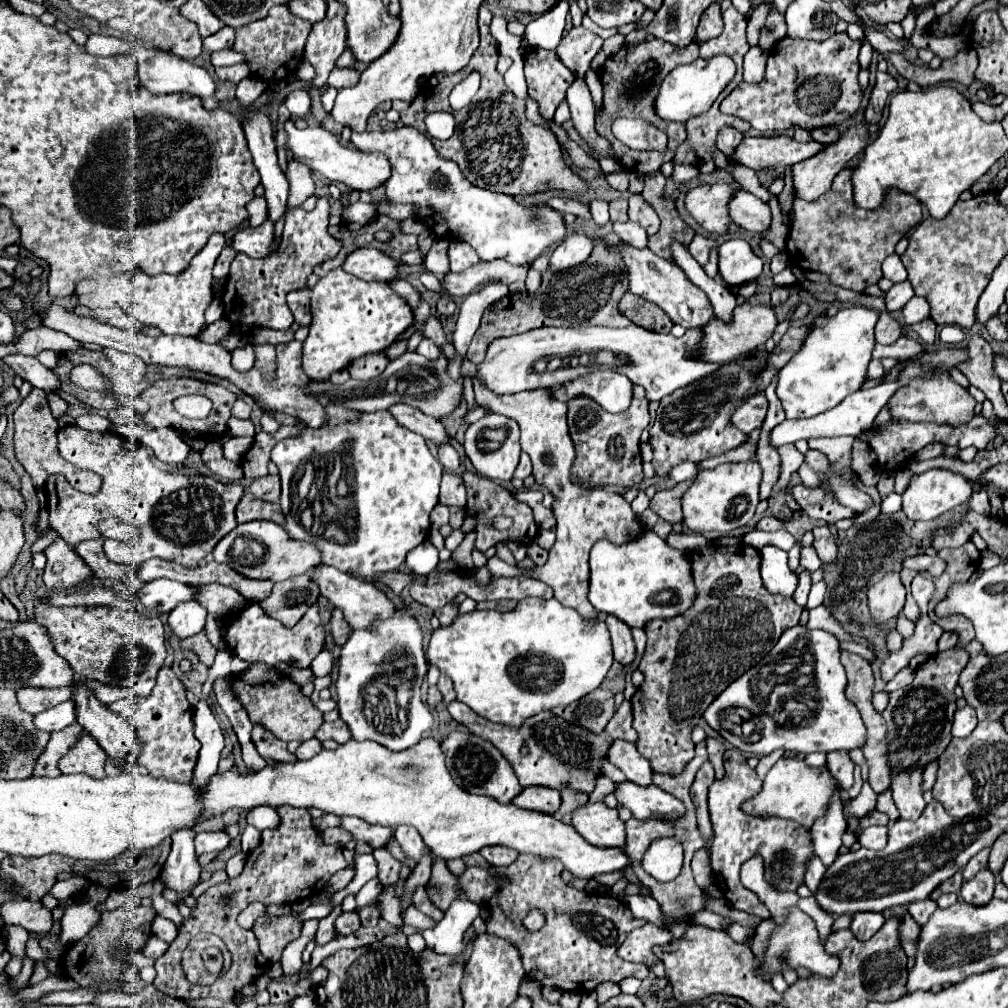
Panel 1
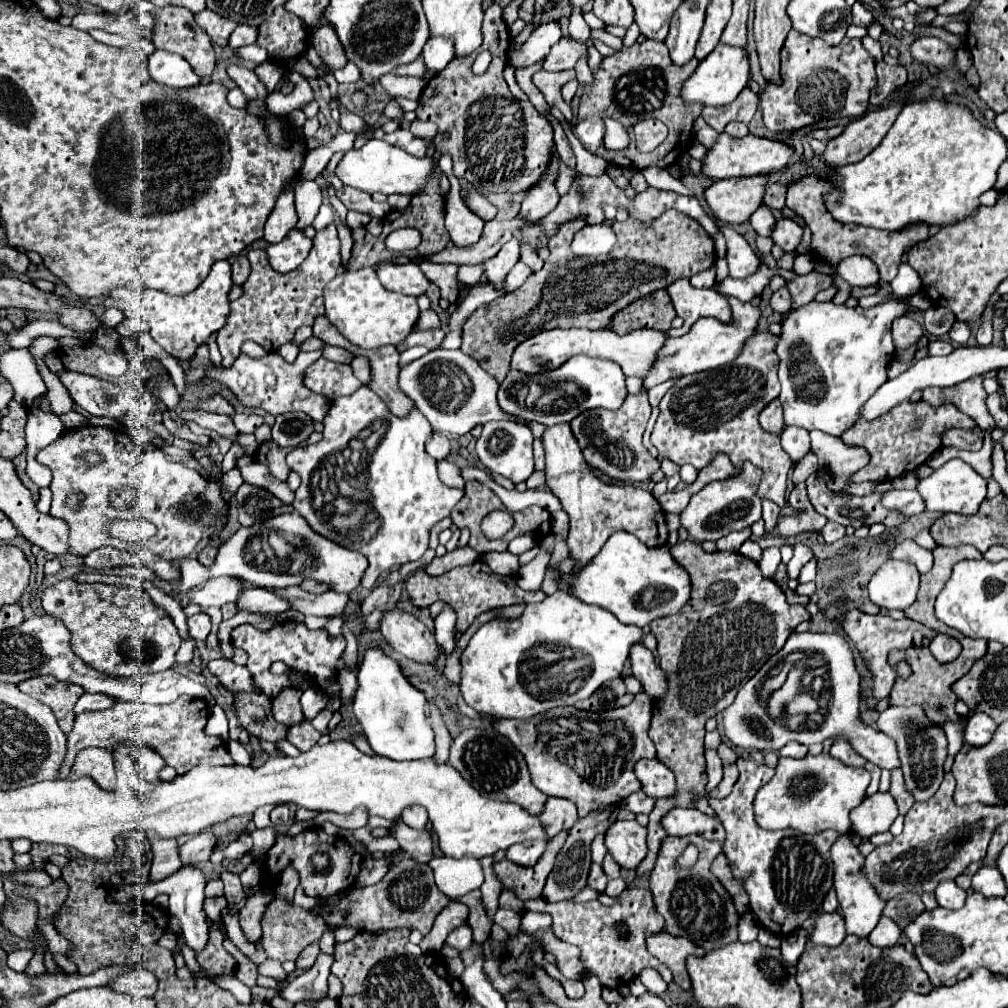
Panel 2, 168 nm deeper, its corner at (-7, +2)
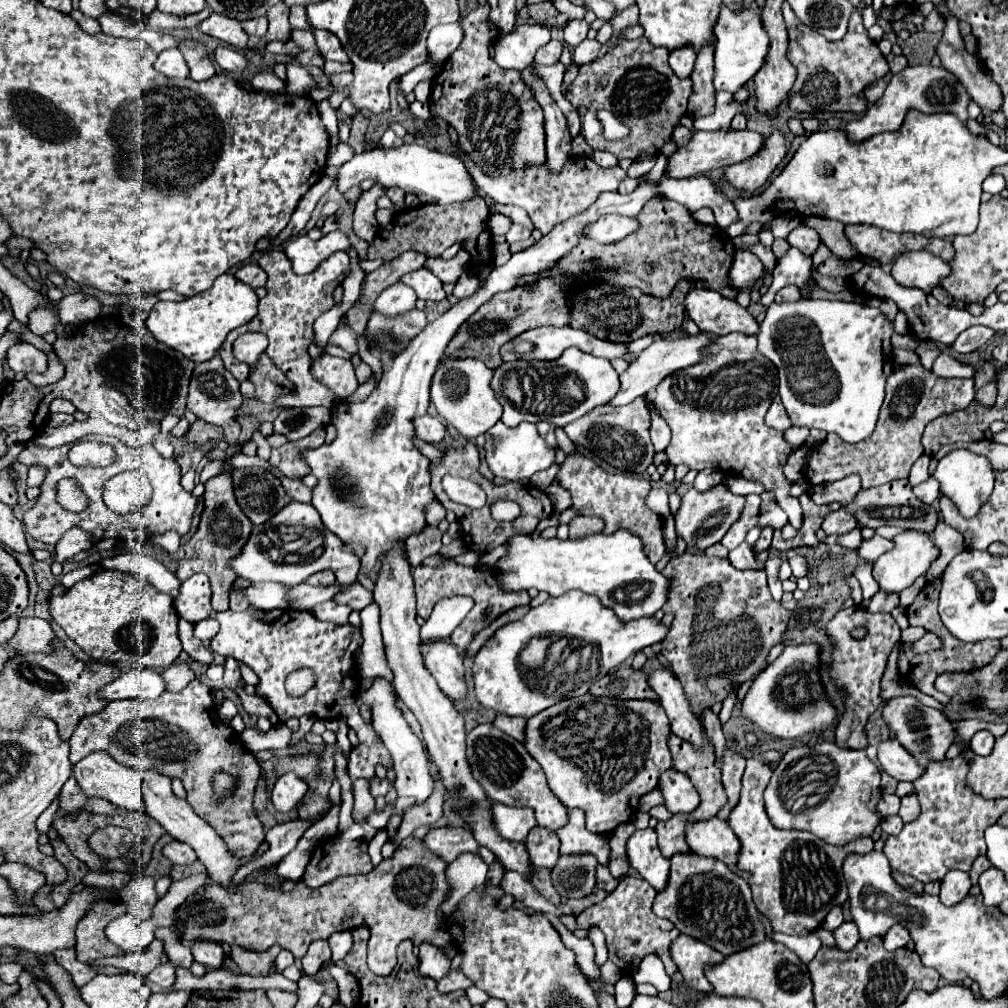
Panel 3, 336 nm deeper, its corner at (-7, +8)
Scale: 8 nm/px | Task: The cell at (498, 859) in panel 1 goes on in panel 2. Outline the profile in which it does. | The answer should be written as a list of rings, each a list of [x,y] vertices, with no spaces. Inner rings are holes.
[[[547,840],[521,842],[507,850],[507,858],[511,858],[515,864],[521,864],[521,866],[535,866],[535,862],[543,856],[545,848],[547,848]]]

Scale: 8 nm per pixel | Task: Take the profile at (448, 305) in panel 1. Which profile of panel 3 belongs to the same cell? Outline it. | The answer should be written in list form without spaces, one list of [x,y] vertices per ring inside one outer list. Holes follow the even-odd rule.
[[[461,248],[457,252],[457,256],[453,256],[451,260],[443,260],[443,258],[429,258],[425,262],[425,268],[429,268],[443,284],[455,284],[457,278],[467,270],[469,266],[469,256],[467,252]]]

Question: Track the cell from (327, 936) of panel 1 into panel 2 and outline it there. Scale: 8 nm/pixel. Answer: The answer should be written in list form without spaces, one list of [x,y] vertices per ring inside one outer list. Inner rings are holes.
[[[321,952],[313,968],[303,972],[303,976],[297,976],[287,984],[287,988],[281,990],[281,996],[289,1002],[319,1002],[327,996],[327,978],[329,968],[333,964],[333,956],[327,956]]]

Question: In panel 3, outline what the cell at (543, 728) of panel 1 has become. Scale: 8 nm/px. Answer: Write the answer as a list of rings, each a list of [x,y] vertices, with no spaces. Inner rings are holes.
[[[577,696],[561,700],[551,708],[531,716],[525,726],[525,748],[541,764],[551,792],[567,806],[585,812],[587,830],[595,834],[609,834],[617,824],[627,822],[637,810],[639,798],[657,786],[663,770],[671,768],[671,754],[667,750],[667,736],[671,734],[667,714],[655,700],[617,700]]]

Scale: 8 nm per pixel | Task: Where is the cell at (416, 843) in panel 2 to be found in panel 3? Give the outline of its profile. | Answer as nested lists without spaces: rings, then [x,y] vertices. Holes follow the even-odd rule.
[[[431,828],[425,834],[423,844],[443,862],[455,860],[461,852],[477,852],[477,842],[463,828]]]

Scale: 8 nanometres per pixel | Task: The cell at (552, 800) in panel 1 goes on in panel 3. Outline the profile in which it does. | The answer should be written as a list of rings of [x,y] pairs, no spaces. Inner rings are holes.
[[[579,808],[567,810],[567,824],[559,828],[557,832],[561,840],[561,854],[595,854],[599,864],[609,862],[609,844],[603,840],[603,836],[587,832],[585,818]]]

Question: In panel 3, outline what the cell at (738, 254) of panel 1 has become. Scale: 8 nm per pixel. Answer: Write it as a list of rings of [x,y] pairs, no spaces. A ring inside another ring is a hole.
[[[739,250],[735,252],[735,260],[731,264],[731,282],[737,288],[749,288],[763,272],[763,264],[761,260],[749,252],[749,250]]]

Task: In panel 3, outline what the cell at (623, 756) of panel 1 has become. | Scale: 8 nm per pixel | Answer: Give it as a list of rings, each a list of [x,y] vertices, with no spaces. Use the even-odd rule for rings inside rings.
[[[669,768],[667,772],[661,772],[657,788],[665,800],[665,808],[673,814],[691,812],[699,804],[699,794],[693,788],[691,780],[683,772],[677,772],[673,768]]]

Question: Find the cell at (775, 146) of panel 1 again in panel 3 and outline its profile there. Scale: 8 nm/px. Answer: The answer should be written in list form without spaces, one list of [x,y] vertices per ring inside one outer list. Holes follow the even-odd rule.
[[[715,130],[715,132],[697,132],[685,148],[679,148],[667,164],[669,178],[691,178],[697,174],[705,174],[715,168],[727,168],[729,164],[739,164],[749,160],[763,148],[765,136],[753,130]]]

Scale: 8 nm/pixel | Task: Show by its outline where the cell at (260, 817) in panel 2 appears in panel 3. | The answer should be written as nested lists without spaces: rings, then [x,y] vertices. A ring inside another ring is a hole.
[[[295,774],[283,776],[275,784],[275,788],[271,790],[271,804],[273,804],[273,808],[277,812],[281,812],[281,814],[289,812],[305,796],[307,788],[309,786],[303,780],[299,780],[299,776],[295,776]]]

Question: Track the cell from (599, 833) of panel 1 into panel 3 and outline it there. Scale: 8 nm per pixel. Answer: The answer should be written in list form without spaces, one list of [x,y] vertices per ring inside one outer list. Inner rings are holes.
[[[653,828],[635,830],[627,844],[627,860],[633,870],[641,874],[655,890],[663,890],[669,874],[669,860],[665,860],[657,848],[657,834]]]

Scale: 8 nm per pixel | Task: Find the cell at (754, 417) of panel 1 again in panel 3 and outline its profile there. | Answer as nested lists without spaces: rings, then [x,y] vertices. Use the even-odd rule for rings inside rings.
[[[779,398],[773,400],[773,404],[771,404],[771,408],[769,408],[767,416],[765,416],[765,422],[767,422],[771,428],[781,430],[781,432],[791,426],[791,420],[787,418],[787,412],[785,412],[785,408],[783,408],[783,404],[781,404]]]

